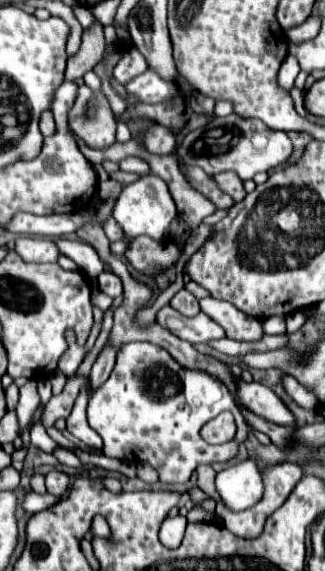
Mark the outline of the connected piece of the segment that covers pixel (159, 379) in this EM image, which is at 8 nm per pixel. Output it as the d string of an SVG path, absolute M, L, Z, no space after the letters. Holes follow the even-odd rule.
M127 343L119 349L115 369L111 371L109 379L89 399L87 419L89 419L89 425L101 435L103 453L107 457L123 459L125 453L131 453L135 461L151 465L159 473L161 483L171 483L171 485L187 483L199 465L233 461L239 453L239 445L249 437L249 431L251 431L247 421L243 421L239 407L231 397L229 389L217 377L195 369L183 369L163 347L157 347L153 343ZM221 411L231 411L235 415L237 435L229 443L209 445L201 439L199 429L209 419L217 417Z

